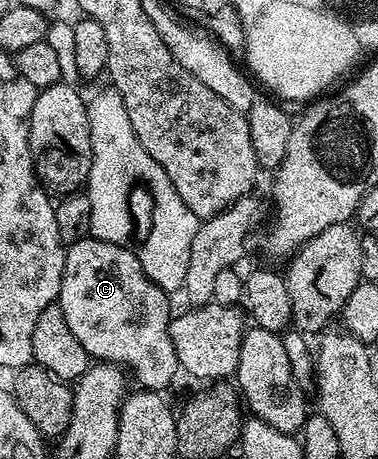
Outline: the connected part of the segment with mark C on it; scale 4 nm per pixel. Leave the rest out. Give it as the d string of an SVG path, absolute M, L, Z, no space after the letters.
M87 238L69 245L66 250L66 261L64 262L64 274L60 282L60 290L58 291L57 304L62 307L64 319L68 321L68 327L71 328L72 334L76 334L76 339L80 341L80 346L84 346L84 350L95 361L105 362L107 364L119 365L123 369L134 371L134 376L139 380L143 389L149 390L153 384L162 384L166 389L173 385L174 375L179 375L178 359L174 353L172 346L172 338L170 337L170 321L172 319L172 311L170 312L171 297L160 286L156 286L149 278L148 274L144 274L144 270L140 266L140 262L136 258L136 254L132 254L130 248L124 246L116 246L112 242L104 242Z

